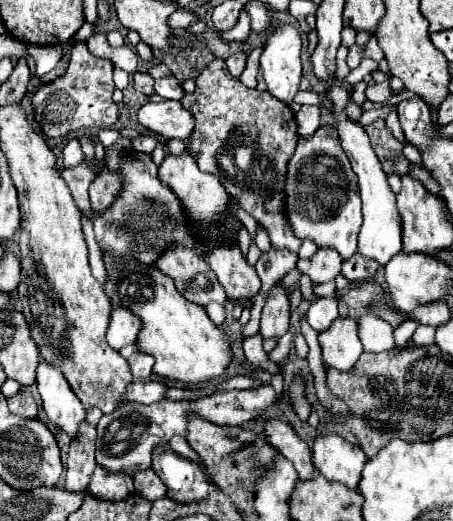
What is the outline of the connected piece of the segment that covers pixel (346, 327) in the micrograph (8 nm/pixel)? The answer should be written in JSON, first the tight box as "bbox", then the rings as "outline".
{"bbox":[318,317,362,371],"outline":[[[338,317],[318,335],[318,341],[326,369],[334,367],[338,371],[350,371],[362,353],[362,343],[356,335],[356,323],[350,317]]]}

